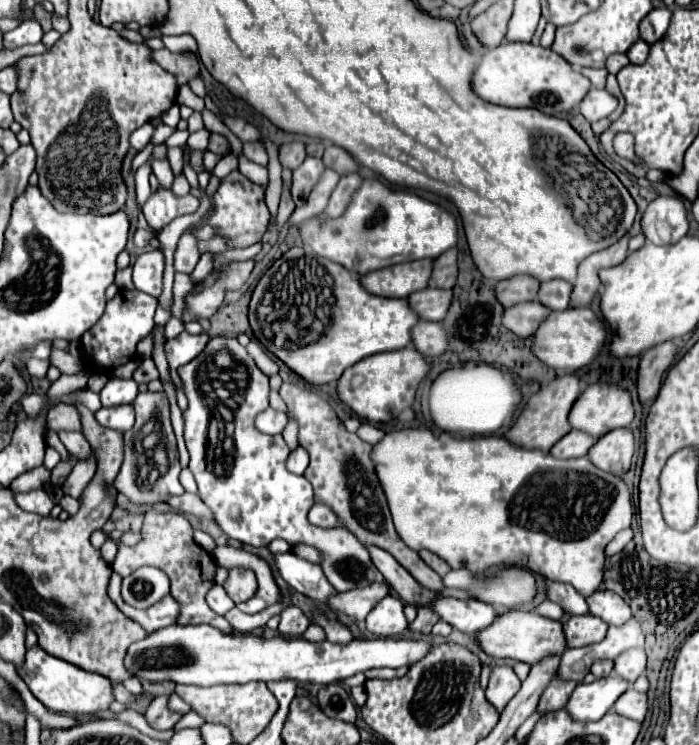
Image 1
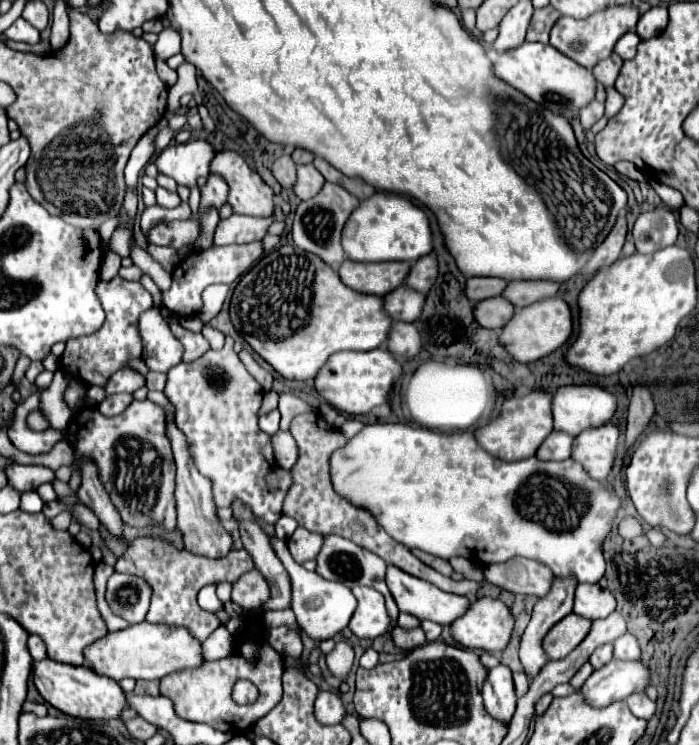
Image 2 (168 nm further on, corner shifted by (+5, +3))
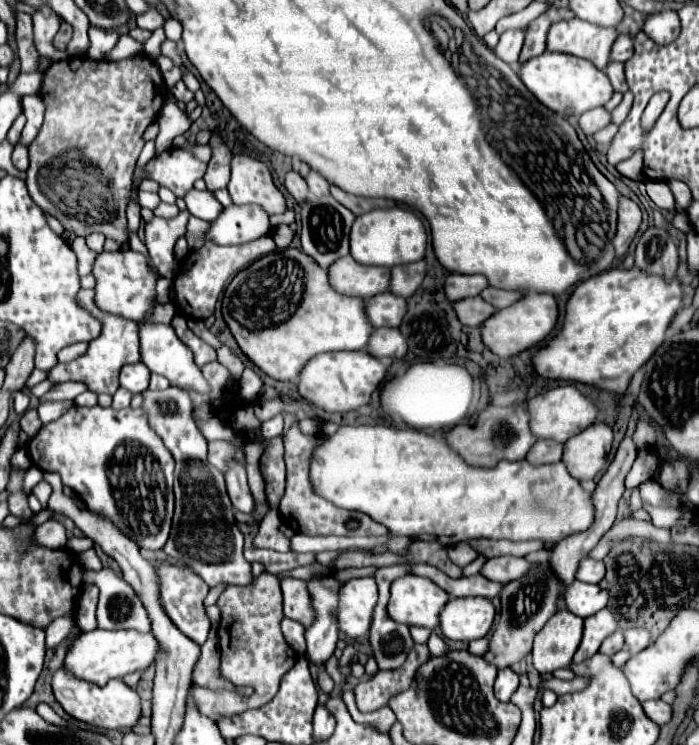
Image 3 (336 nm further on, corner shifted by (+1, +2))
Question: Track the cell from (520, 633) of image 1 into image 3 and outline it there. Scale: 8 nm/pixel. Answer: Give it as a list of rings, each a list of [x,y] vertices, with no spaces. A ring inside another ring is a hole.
[[[453,598],[441,610],[439,628],[445,638],[471,642],[485,638],[495,622],[495,608],[487,598]]]

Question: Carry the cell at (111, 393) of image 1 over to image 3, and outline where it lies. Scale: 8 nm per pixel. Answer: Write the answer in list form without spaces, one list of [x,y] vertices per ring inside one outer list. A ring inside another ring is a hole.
[[[137,362],[137,364],[129,364],[129,366],[123,366],[121,368],[121,386],[129,392],[145,392],[149,388],[149,368],[143,364],[143,362]]]

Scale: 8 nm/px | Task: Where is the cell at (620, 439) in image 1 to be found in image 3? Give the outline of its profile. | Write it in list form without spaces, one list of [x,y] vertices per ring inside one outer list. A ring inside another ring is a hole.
[[[595,422],[581,434],[569,438],[563,446],[563,462],[577,480],[593,480],[607,464],[613,444],[613,430],[603,422]]]

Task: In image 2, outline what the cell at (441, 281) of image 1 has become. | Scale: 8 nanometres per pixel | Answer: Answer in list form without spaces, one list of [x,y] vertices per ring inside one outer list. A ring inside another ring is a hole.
[[[429,253],[413,263],[405,279],[405,285],[409,283],[411,289],[419,293],[427,293],[435,279],[437,279],[437,259],[435,259],[435,253]]]

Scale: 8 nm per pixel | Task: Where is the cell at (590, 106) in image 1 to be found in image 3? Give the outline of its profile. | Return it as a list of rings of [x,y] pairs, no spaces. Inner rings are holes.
[[[603,106],[595,108],[595,110],[589,110],[579,118],[579,126],[585,132],[585,136],[591,136],[593,132],[605,128],[609,122],[611,122],[611,114]]]

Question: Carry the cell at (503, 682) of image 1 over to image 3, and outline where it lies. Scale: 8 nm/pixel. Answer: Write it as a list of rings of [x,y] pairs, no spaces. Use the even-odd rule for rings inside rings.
[[[503,668],[495,680],[495,698],[501,702],[511,702],[513,692],[519,686],[519,676],[511,668]]]

